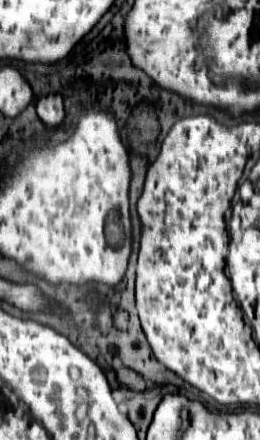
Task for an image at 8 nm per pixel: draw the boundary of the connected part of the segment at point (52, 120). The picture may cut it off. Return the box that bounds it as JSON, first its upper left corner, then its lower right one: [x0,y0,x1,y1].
[37,95,65,129]

